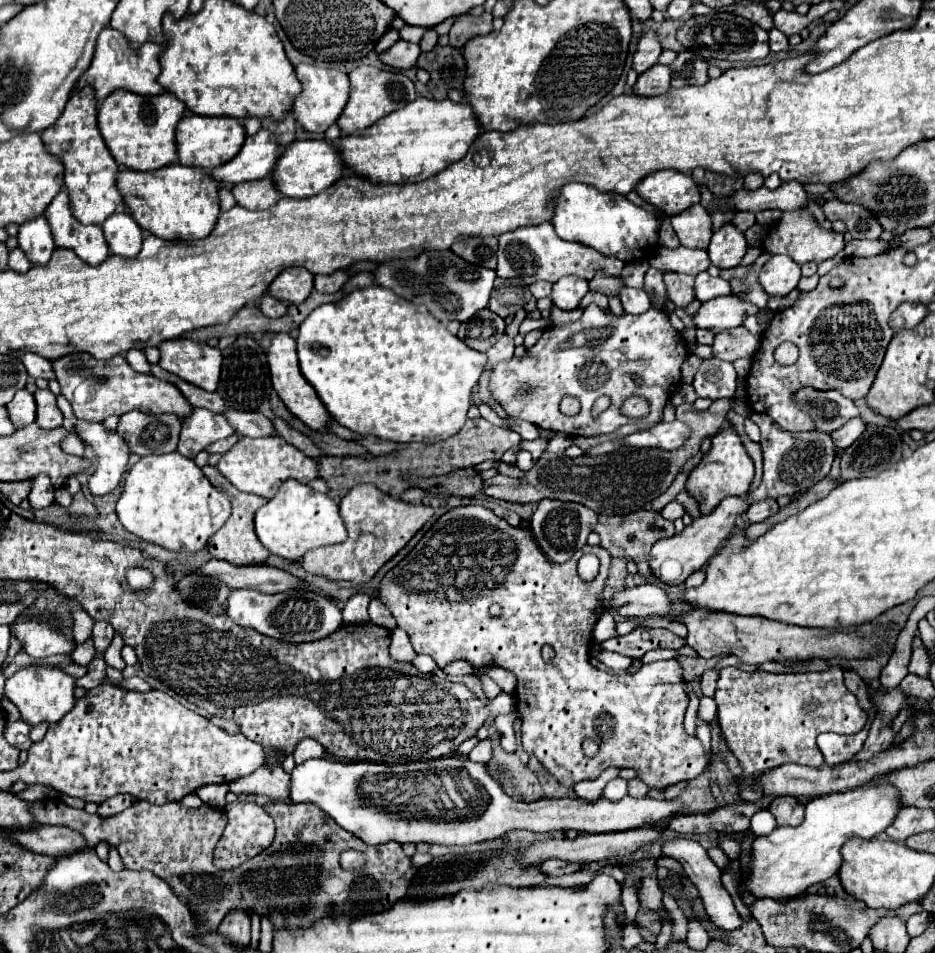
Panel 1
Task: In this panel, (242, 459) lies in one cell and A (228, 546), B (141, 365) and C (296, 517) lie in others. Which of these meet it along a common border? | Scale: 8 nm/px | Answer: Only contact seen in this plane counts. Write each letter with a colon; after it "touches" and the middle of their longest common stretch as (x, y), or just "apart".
A: touches (237, 487)
B: apart
C: touches (283, 482)

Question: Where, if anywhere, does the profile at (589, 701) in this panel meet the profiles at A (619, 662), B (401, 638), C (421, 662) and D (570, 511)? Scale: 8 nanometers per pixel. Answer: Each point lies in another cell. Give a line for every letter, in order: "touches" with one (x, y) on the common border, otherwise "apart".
A: touches (614, 672)
B: touches (408, 638)
C: touches (431, 657)
D: touches (545, 554)

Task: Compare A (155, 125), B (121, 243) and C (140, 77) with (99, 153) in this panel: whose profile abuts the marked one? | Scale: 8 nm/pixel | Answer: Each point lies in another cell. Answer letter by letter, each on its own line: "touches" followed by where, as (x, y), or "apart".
A: touches (103, 138)
B: touches (109, 216)
C: touches (93, 89)

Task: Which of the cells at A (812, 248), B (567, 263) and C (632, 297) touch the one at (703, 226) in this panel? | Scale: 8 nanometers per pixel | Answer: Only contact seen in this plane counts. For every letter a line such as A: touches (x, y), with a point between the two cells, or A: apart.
A: apart
B: apart
C: apart

